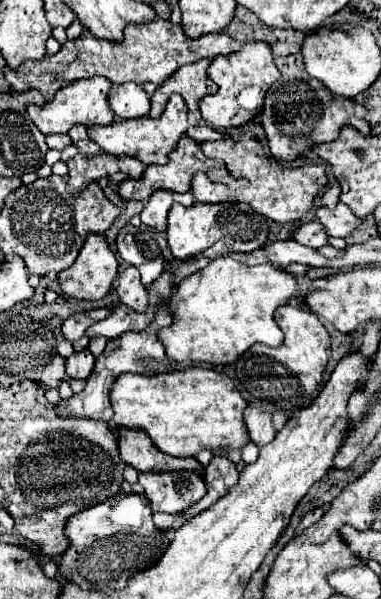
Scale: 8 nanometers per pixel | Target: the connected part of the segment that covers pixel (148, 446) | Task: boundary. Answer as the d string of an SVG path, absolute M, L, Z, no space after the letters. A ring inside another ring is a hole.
M118 429L118 447L122 453L122 461L132 465L138 473L154 471L194 471L204 475L204 467L194 457L166 457L146 433L136 429Z

